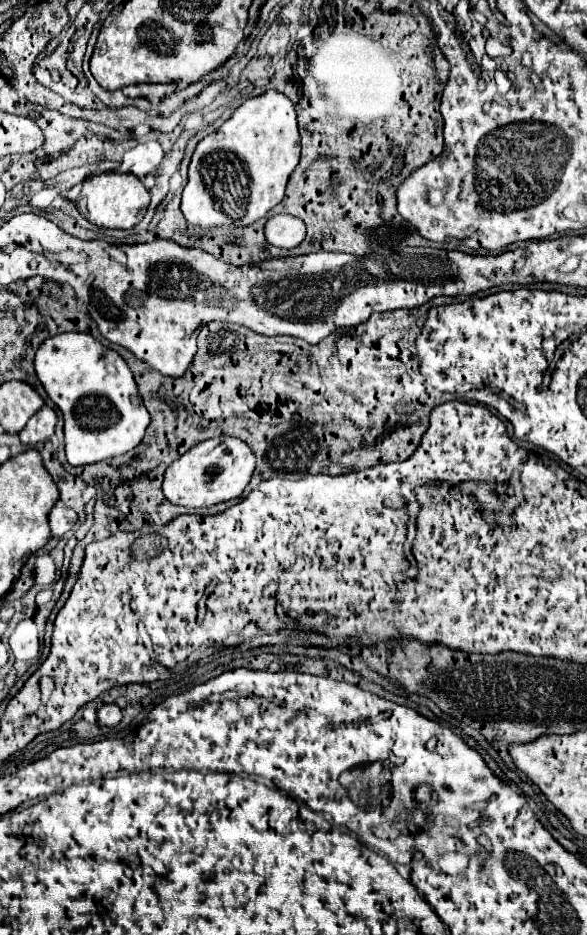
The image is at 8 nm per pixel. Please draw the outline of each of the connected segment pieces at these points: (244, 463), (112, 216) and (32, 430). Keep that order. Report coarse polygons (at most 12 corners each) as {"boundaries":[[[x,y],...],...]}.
{"boundaries":[[[238,437],[196,443],[164,475],[188,509],[238,499],[254,451]],[[128,173],[84,181],[78,211],[94,225],[132,229],[150,193]],[[44,405],[20,431],[22,445],[54,435],[56,413]]]}

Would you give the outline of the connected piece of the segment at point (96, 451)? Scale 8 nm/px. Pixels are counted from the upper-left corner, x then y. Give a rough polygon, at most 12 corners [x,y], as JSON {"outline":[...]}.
{"outline":[[88,333],[48,337],[36,377],[80,467],[150,423],[126,361]]}

